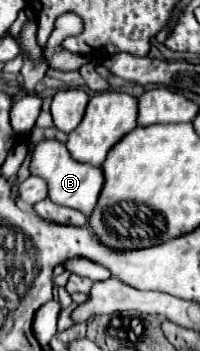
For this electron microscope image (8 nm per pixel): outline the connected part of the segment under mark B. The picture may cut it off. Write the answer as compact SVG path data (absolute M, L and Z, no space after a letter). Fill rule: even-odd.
M42 140L42 142L38 142L36 146L30 148L30 156L32 156L30 174L40 176L40 178L46 180L48 198L54 204L76 208L86 216L92 212L92 208L94 208L94 204L98 200L98 194L102 190L102 184L104 184L104 176L102 176L100 168L72 160L66 146L62 142L58 142L58 140Z

